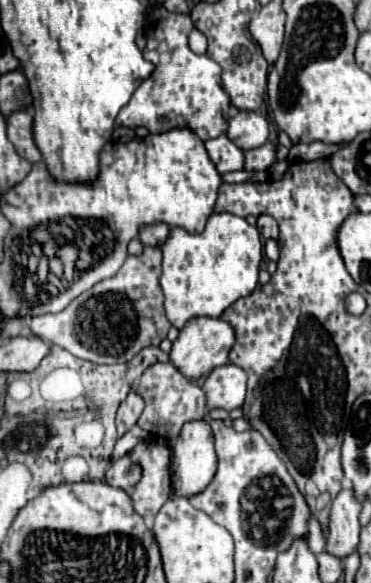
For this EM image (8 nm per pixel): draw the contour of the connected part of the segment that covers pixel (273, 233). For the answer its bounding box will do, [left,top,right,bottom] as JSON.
[257,216,279,240]

